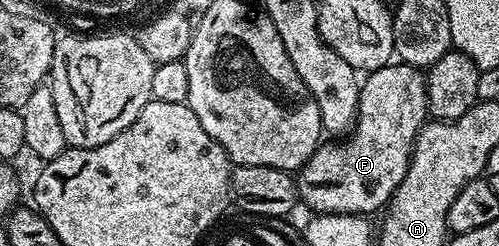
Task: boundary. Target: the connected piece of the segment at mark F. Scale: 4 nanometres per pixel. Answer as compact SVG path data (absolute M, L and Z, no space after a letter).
M388 64L370 71L362 79L359 88L359 103L357 104L357 112L355 113L355 125L351 127L349 133L346 135L345 140L338 146L338 141L331 140L331 143L320 144L319 147L313 152L313 156L300 166L297 171L297 198L300 203L303 202L311 209L311 212L318 212L321 214L362 214L364 216L374 215L374 210L382 211L390 202L395 194L395 189L401 184L401 180L407 171L407 165L411 159L411 150L415 147L415 138L419 135L419 129L428 121L429 111L427 109L427 79L424 71L418 66L409 66L406 64Z

